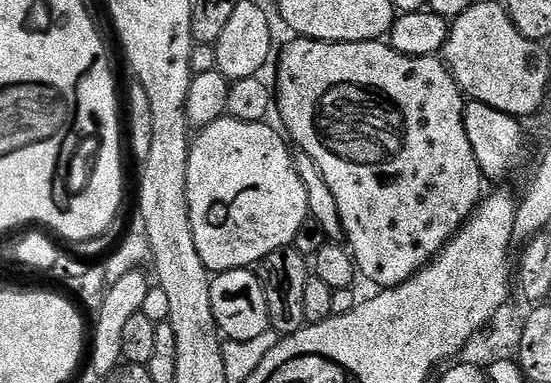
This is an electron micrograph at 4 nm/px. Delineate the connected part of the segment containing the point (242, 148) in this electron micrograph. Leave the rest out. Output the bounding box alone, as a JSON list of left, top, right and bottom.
[186,117,308,273]

